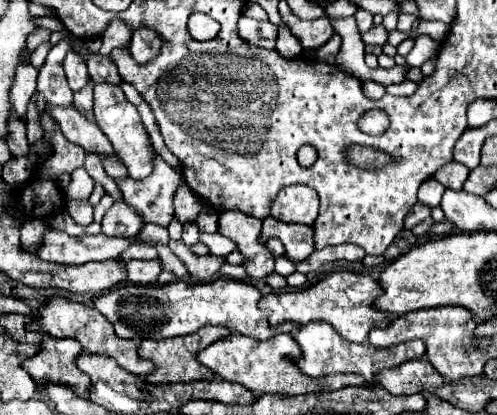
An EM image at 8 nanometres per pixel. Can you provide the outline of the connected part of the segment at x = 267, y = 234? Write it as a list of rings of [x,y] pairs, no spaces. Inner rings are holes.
[[[266,217],[262,221],[262,239],[268,241],[272,237],[278,237],[278,219],[274,217]]]

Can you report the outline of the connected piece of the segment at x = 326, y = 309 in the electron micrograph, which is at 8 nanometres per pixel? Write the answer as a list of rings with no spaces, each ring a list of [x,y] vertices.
[[[336,271],[326,275],[312,287],[294,293],[268,293],[260,299],[258,307],[266,313],[272,327],[284,321],[306,325],[310,321],[324,321],[332,325],[338,335],[350,343],[366,343],[372,327],[388,327],[392,321],[390,313],[378,311],[374,301],[382,294],[382,288],[366,273]]]

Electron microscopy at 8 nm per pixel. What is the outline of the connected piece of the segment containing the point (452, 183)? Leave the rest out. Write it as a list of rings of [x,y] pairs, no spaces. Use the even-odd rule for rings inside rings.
[[[450,161],[448,165],[444,165],[442,169],[438,169],[438,171],[434,173],[434,179],[436,179],[436,181],[440,181],[444,187],[456,189],[456,191],[462,189],[466,177],[468,177],[468,167],[460,165],[458,161]]]

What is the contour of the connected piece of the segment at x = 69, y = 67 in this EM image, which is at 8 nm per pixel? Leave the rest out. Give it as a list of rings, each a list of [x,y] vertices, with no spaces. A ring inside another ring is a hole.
[[[68,53],[66,59],[64,59],[64,71],[66,71],[66,77],[68,77],[68,85],[72,91],[80,91],[84,89],[84,85],[90,81],[90,73],[86,69],[86,63],[82,61],[80,55],[76,53]]]

